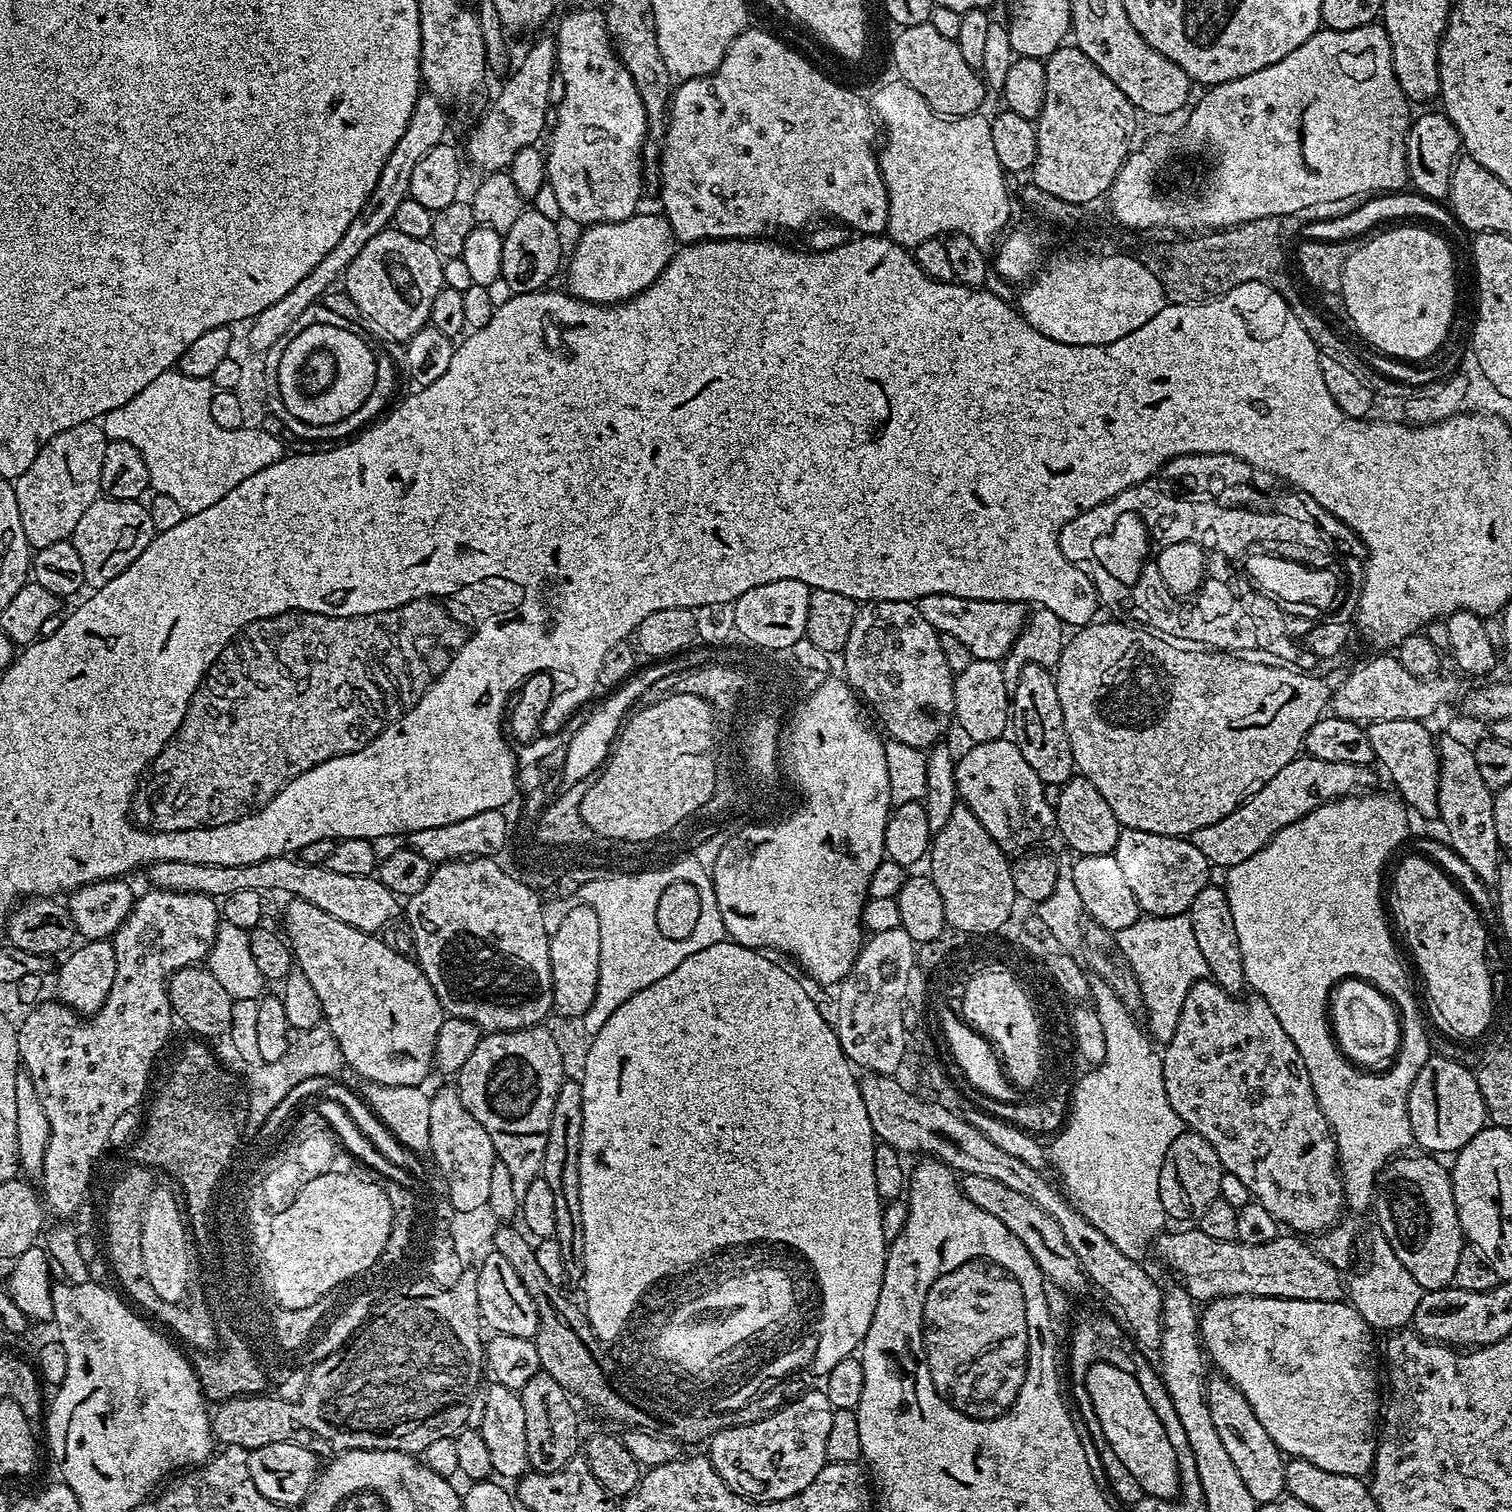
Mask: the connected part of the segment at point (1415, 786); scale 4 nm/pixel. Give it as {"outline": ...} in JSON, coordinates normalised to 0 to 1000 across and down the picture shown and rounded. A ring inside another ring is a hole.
{"outline":[[[922,476],[917,478],[910,478],[904,479],[903,483],[906,488],[906,492],[909,495],[909,499],[911,505],[914,505],[918,511],[923,522],[923,524],[927,528],[929,532],[942,541],[949,542],[952,537],[950,536],[950,517],[952,516],[952,495],[944,481],[940,476],[935,476]]]}

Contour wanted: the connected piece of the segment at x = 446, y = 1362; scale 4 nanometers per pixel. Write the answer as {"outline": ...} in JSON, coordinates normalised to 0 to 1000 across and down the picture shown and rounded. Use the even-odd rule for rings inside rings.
{"outline":[[[312,837],[308,838],[306,845],[300,848],[300,851],[293,852],[289,849],[278,847],[277,851],[274,851],[269,856],[263,857],[257,857],[245,868],[241,876],[236,879],[235,882],[226,892],[223,892],[219,895],[218,899],[212,899],[207,905],[203,905],[203,913],[202,919],[200,919],[197,926],[187,926],[183,922],[170,922],[159,923],[155,925],[149,926],[140,935],[141,950],[146,956],[160,956],[163,958],[168,958],[171,956],[179,956],[179,954],[187,954],[187,952],[193,952],[193,944],[196,942],[198,944],[202,944],[204,947],[207,947],[212,952],[215,952],[217,955],[220,955],[222,959],[225,960],[231,960],[231,959],[261,959],[261,960],[269,960],[272,962],[279,962],[282,956],[284,956],[289,952],[301,950],[305,944],[308,944],[310,937],[310,931],[312,927],[315,923],[314,918],[317,913],[317,909],[319,909],[320,894],[319,891],[321,888],[321,884],[317,884],[317,878],[319,874],[317,872],[317,864],[316,864],[316,845],[315,839]]]}

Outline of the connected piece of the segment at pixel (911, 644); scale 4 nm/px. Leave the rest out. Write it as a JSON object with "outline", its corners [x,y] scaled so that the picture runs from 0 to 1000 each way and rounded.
{"outline":[[[575,397],[566,403],[565,414],[562,414],[562,422],[557,432],[558,436],[558,449],[573,464],[573,468],[582,473],[585,481],[589,489],[599,491],[614,496],[625,489],[624,483],[632,474],[631,446],[626,440],[626,433],[623,433],[622,419],[607,406],[603,397]]]}

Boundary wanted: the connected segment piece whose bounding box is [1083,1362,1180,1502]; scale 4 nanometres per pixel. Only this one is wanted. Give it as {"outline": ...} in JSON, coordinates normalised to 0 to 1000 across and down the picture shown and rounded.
{"outline":[[[729,901],[723,901],[716,917],[722,928],[722,934],[728,941],[729,954],[739,962],[742,970],[750,975],[753,983],[755,983],[757,990],[765,989],[768,993],[772,993],[780,988],[780,976],[776,956],[771,948],[769,941],[764,935],[764,931],[758,926],[756,918],[747,908]]]}

